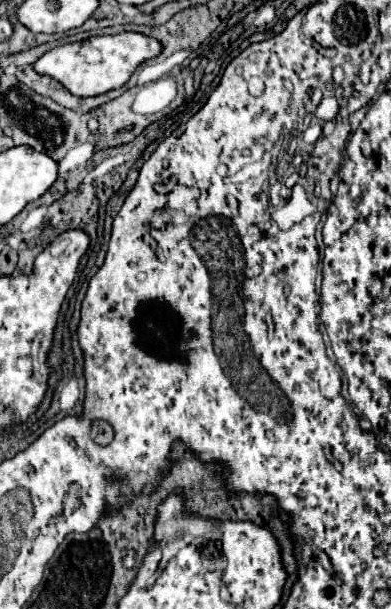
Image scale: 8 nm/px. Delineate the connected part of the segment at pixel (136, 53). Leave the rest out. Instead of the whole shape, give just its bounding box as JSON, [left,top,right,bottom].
[33,33,163,97]

